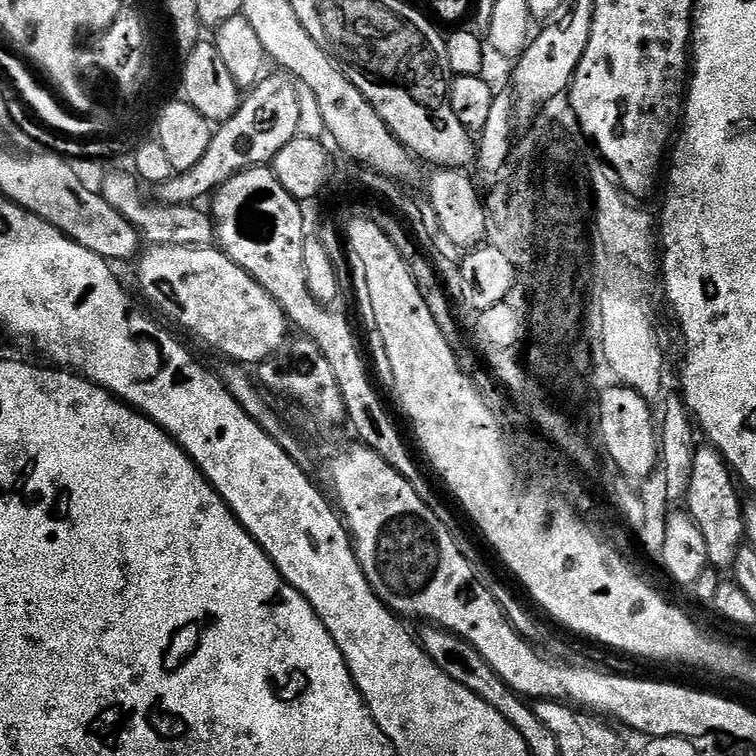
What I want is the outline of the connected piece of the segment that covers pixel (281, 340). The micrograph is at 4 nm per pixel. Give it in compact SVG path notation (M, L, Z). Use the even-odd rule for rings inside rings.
M153 244L145 247L135 261L136 284L140 292L156 308L161 308L172 320L177 320L188 332L193 332L216 352L229 356L240 366L256 364L267 356L275 357L289 339L290 321L279 302L246 270L239 268L225 252L216 246L178 246Z

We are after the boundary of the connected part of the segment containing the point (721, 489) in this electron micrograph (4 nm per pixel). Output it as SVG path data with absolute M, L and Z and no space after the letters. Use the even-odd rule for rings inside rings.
M711 446L697 447L692 454L692 469L688 483L686 497L686 511L692 521L702 530L702 538L706 538L706 554L708 563L714 569L731 569L736 551L742 546L745 539L742 504L739 504L736 488L737 481L724 457ZM688 504L688 505L687 505Z

